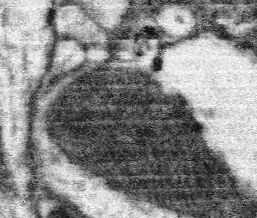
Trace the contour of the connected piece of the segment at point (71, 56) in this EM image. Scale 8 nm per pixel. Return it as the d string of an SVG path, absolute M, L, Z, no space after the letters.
M70 37L66 39L56 39L56 43L51 55L50 73L52 77L48 77L47 80L51 81L52 78L62 77L64 74L70 74L71 71L78 69L81 65L86 63L86 49L82 42L76 41Z

